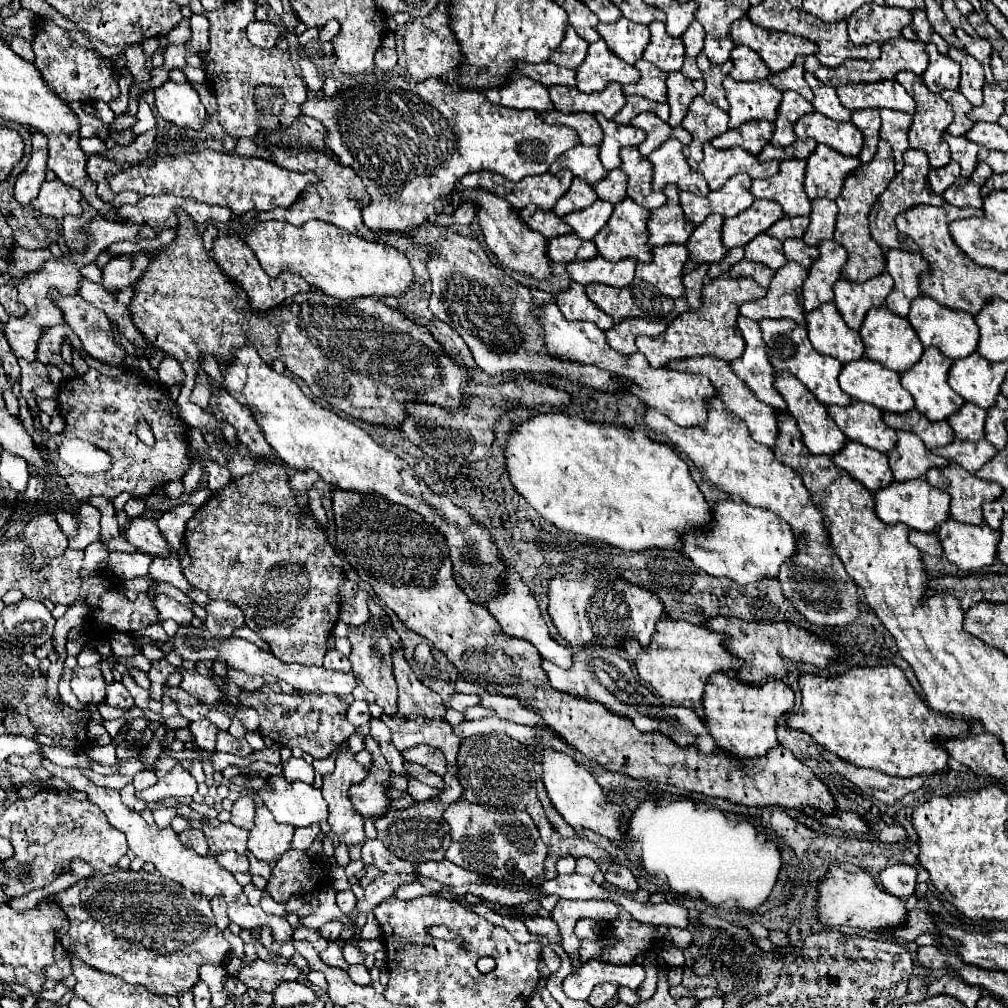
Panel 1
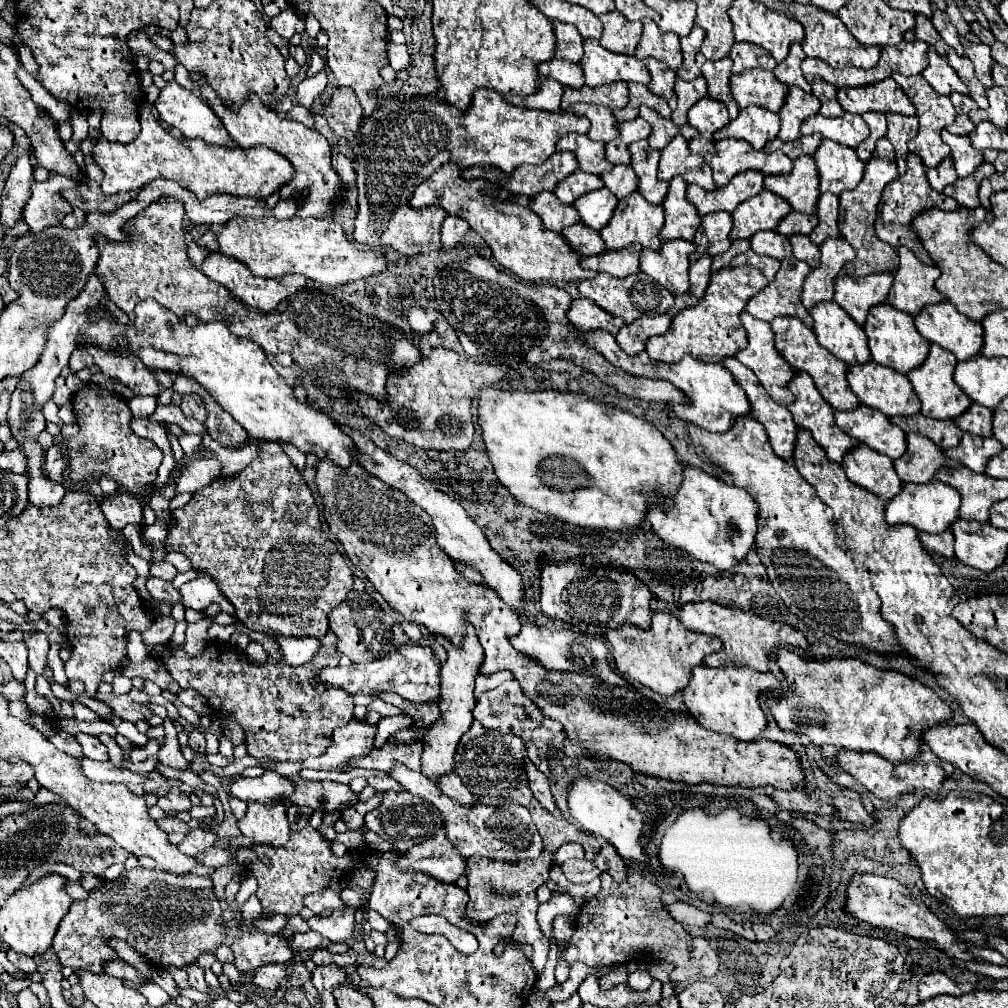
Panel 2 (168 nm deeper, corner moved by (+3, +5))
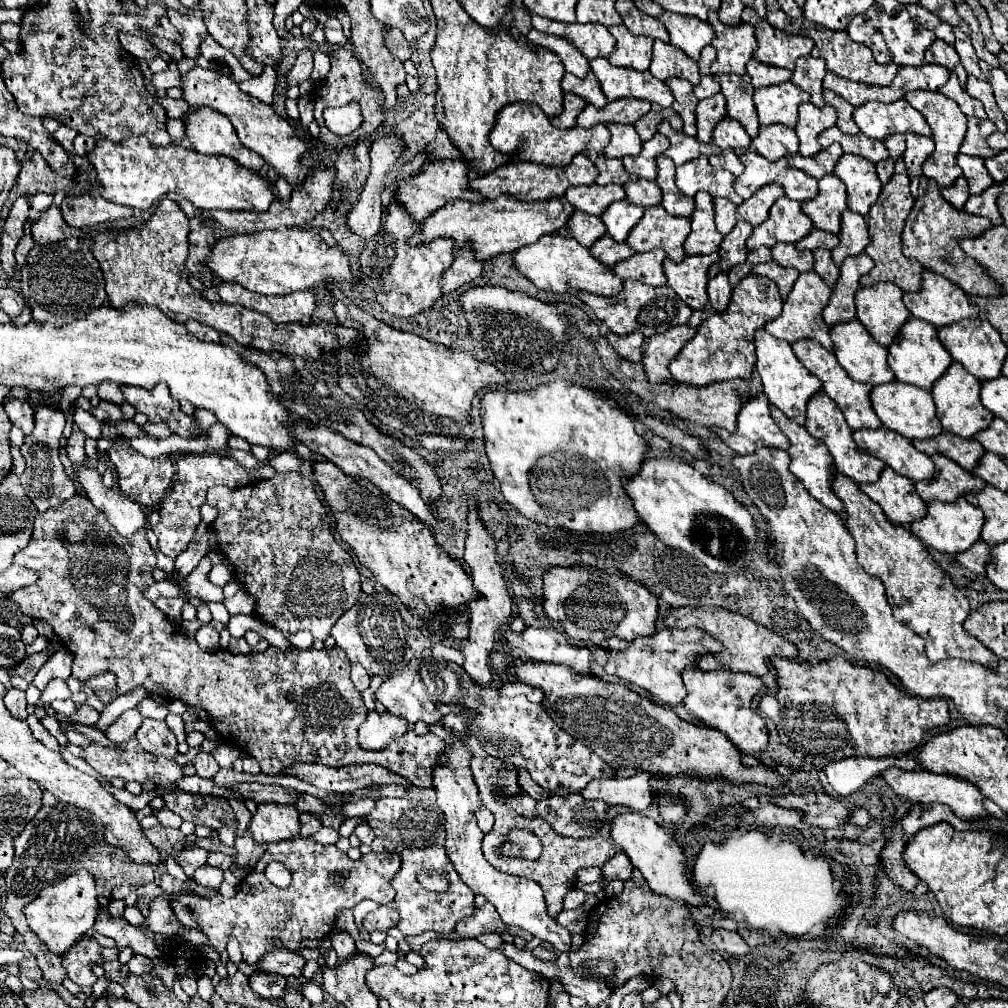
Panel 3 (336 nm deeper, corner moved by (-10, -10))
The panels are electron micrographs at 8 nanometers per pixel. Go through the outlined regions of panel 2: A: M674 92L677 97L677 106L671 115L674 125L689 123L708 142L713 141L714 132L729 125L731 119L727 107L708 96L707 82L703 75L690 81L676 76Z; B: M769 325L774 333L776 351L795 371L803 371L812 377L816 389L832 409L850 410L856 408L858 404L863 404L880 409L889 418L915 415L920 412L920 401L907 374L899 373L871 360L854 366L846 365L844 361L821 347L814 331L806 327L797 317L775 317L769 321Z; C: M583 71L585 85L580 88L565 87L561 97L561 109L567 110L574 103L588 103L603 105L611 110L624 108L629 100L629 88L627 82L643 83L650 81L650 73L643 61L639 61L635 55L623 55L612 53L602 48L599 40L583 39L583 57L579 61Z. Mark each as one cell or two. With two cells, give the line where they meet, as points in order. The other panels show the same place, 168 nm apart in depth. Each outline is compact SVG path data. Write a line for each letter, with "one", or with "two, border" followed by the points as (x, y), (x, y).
A: two, border (707, 96), (702, 96), (687, 111), (687, 122)
B: two, border (849, 366), (845, 378), (849, 388), (860, 403)
C: two, border (626, 82), (619, 80), (598, 86), (585, 85)

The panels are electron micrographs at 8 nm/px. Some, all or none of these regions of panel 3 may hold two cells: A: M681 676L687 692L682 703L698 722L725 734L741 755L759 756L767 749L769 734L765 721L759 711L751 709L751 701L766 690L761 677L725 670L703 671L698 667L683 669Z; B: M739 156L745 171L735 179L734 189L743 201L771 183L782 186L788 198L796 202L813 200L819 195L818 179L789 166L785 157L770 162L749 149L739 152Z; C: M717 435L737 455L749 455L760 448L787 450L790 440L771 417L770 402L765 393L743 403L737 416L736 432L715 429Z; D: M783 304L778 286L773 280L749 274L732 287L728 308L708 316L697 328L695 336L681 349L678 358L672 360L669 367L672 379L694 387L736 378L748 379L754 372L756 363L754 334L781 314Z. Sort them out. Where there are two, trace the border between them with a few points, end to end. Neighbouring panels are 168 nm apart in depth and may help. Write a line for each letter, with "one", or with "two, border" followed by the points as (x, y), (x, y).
A: one
B: one
C: one
D: one

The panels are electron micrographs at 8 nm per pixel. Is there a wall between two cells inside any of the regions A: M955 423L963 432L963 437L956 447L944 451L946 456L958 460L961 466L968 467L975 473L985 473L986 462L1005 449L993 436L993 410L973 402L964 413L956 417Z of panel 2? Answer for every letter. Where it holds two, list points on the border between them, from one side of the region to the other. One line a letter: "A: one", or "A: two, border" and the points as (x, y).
A: two, border (963, 434), (969, 432), (978, 436), (992, 436)

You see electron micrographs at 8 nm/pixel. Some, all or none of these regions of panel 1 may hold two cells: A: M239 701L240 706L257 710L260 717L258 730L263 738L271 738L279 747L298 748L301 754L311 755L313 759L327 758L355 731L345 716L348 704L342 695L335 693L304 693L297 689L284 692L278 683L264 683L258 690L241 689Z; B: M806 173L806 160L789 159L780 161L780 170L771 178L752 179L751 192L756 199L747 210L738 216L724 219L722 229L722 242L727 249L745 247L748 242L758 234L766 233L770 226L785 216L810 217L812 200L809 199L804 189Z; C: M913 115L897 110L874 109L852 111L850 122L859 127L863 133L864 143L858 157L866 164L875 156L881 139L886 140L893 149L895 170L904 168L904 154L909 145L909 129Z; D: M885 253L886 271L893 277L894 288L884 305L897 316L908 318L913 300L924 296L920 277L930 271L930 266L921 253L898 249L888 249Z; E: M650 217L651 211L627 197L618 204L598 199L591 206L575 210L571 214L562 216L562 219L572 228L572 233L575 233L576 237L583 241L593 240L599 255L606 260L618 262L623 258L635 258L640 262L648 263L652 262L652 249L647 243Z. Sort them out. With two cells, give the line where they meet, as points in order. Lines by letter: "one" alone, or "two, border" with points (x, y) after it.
A: one
B: two, border (756, 199), (772, 199), (782, 208), (786, 215)
C: two, border (880, 111), (879, 134), (881, 138)
D: one
E: two, border (614, 204), (608, 220), (593, 239)

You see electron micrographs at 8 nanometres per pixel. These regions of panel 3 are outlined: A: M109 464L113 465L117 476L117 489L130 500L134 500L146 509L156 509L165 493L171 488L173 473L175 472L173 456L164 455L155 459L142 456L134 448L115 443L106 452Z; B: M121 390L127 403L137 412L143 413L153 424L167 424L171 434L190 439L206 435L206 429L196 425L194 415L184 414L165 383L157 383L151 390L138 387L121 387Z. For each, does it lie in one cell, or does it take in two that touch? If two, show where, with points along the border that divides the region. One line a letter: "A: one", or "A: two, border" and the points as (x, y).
A: one
B: one

